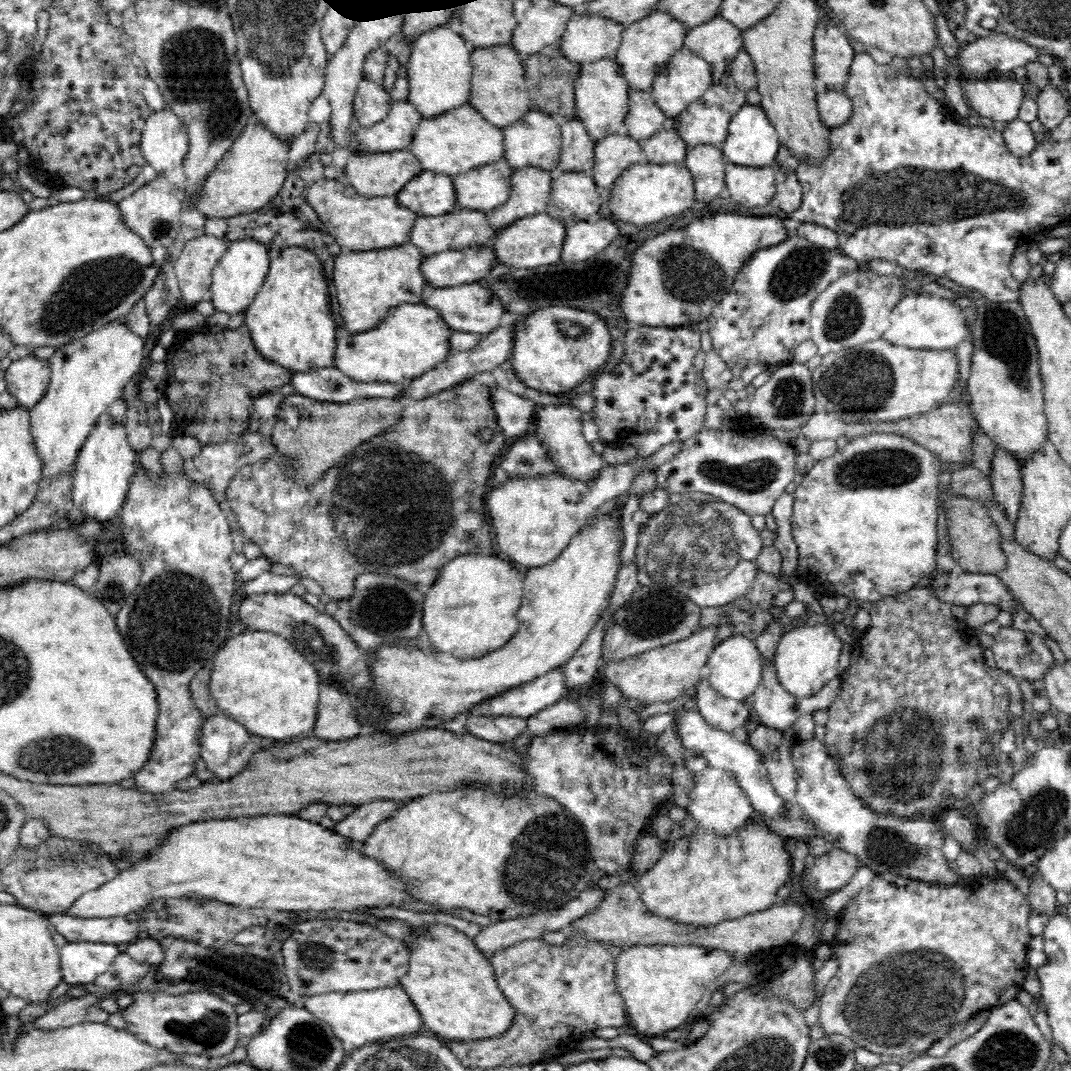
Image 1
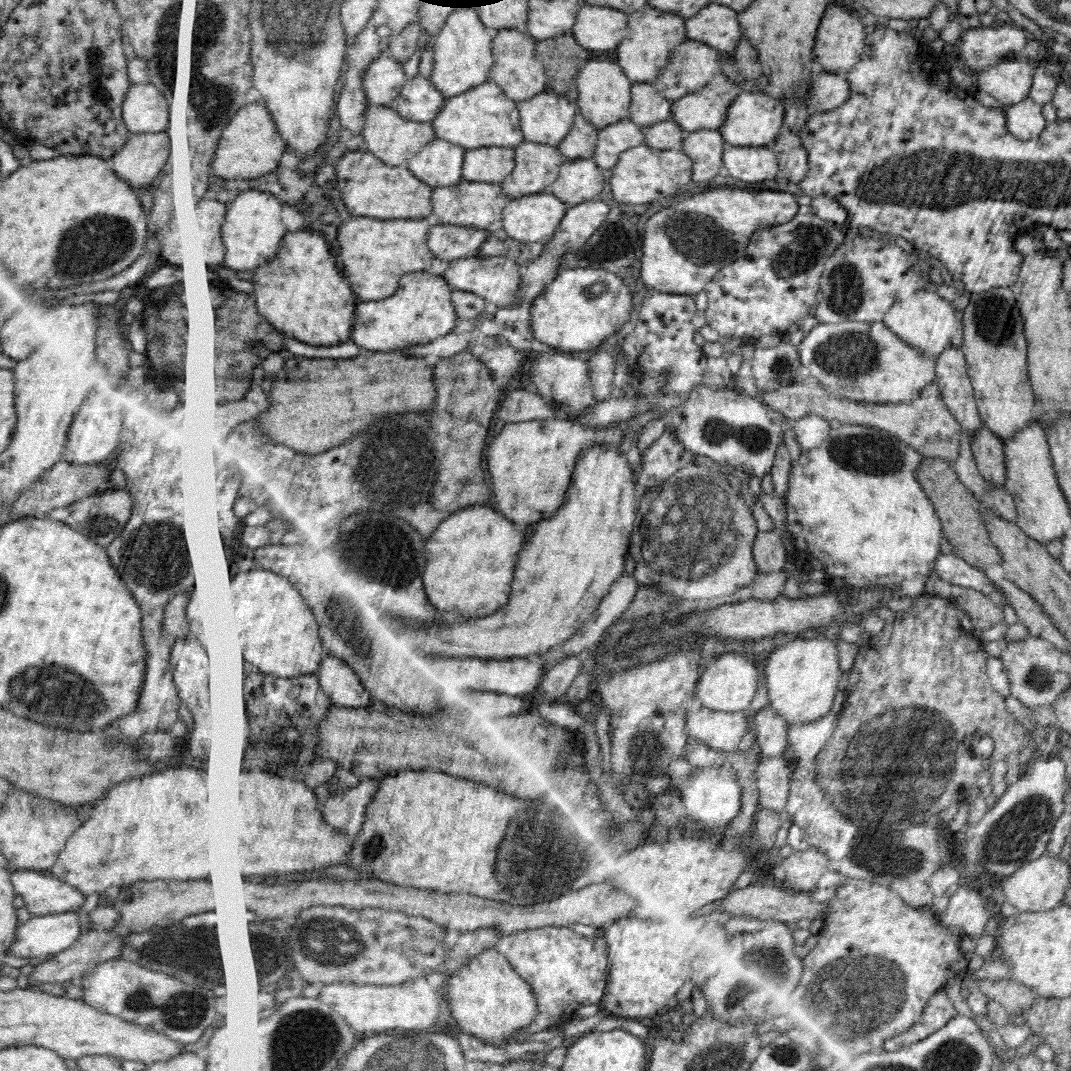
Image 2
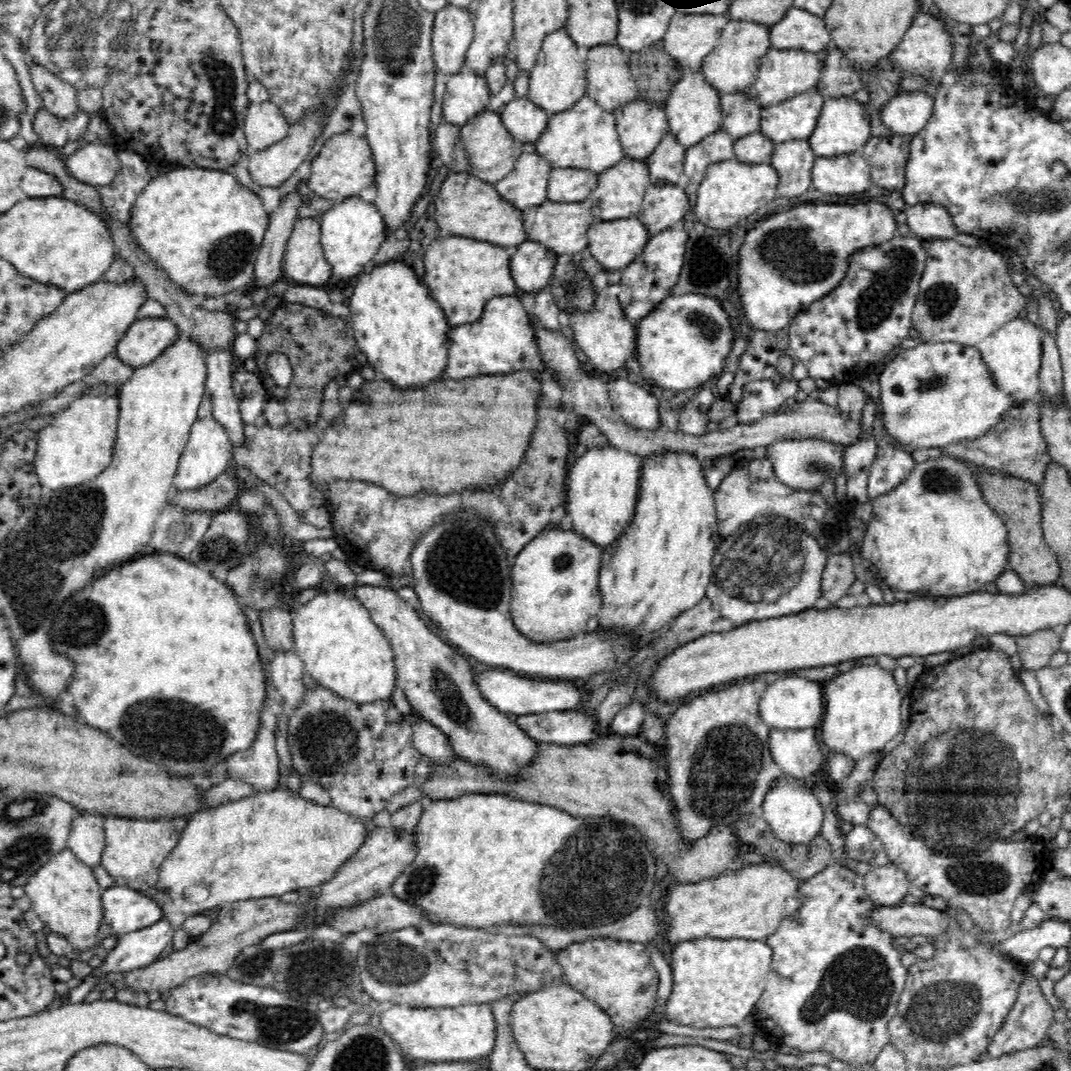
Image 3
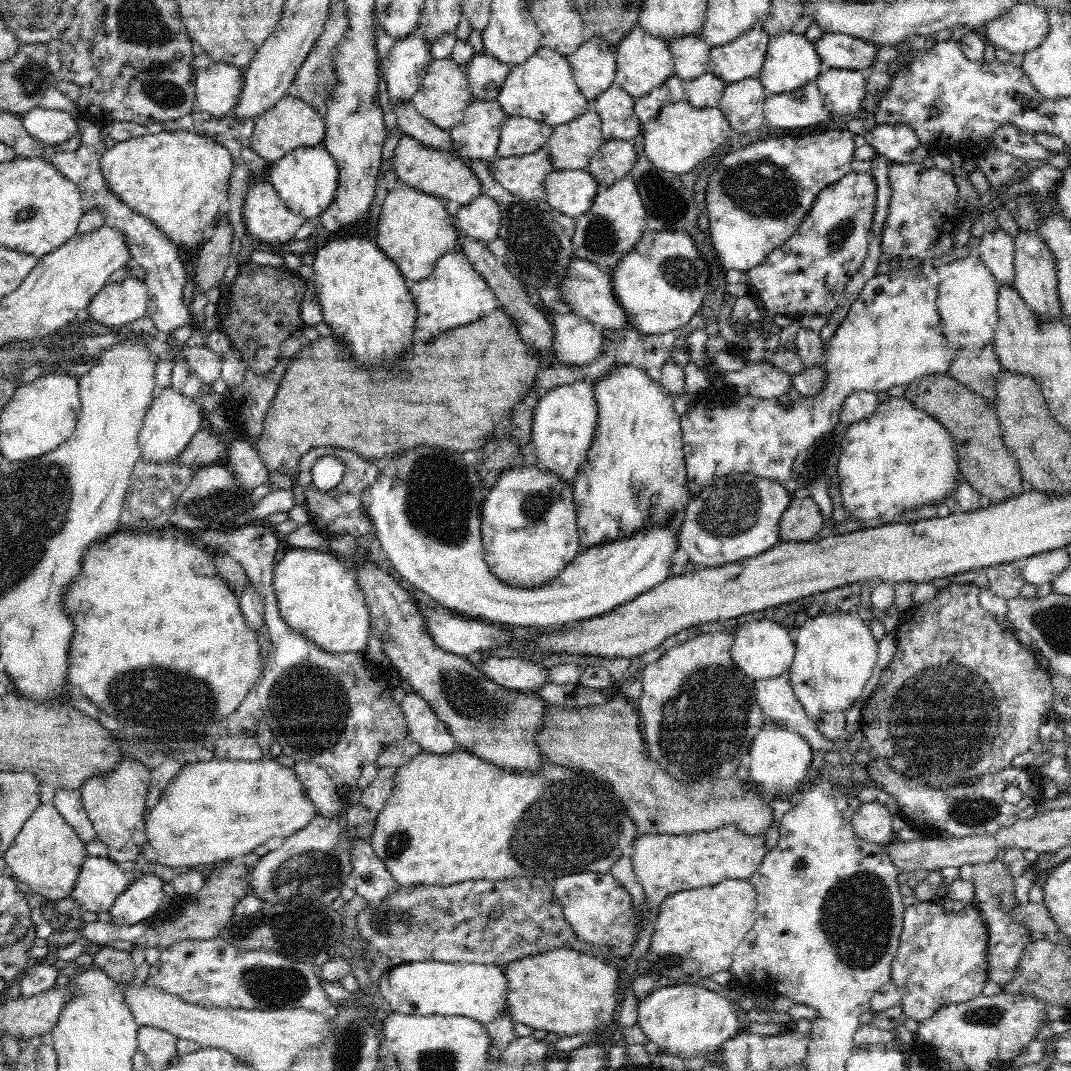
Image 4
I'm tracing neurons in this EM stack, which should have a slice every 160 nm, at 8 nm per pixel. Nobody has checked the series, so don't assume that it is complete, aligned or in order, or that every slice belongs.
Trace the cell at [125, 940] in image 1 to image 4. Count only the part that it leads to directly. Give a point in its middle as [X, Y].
[101, 881]

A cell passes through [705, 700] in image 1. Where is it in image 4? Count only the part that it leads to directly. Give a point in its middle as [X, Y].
[775, 697]

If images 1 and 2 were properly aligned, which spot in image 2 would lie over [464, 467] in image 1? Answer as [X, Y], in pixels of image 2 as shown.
[470, 423]

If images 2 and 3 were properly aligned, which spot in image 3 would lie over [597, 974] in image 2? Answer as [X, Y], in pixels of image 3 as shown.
[664, 988]

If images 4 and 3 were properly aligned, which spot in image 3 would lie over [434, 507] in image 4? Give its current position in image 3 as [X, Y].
[463, 557]

